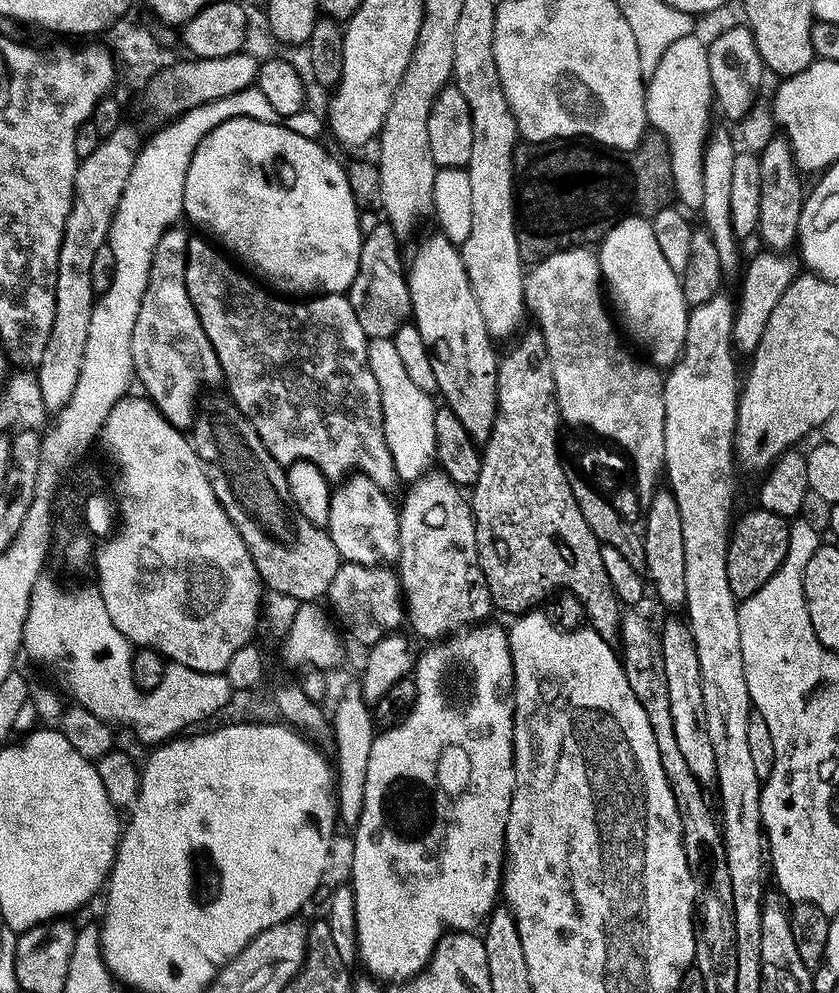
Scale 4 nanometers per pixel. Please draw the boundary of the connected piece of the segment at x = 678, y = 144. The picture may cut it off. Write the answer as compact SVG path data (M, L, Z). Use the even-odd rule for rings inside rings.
M699 35L682 37L664 51L657 69L647 81L645 94L645 114L647 123L655 126L663 134L670 153L675 179L692 188L701 183L702 176L697 169L704 159L708 136L708 123L714 113L714 97L708 69L708 50ZM688 168L688 169L687 169ZM696 168L696 172L694 169Z

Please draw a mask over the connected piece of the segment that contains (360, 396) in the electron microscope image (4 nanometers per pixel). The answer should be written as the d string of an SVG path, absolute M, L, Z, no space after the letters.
M196 240L189 243L186 248L186 263L184 266L186 278L186 290L190 294L190 302L200 319L202 330L206 338L212 343L212 349L216 355L216 361L220 364L223 379L228 379L228 392L231 403L235 404L236 411L241 412L256 428L258 438L266 446L266 450L281 466L297 464L301 460L313 464L329 482L339 481L349 474L363 474L371 478L379 488L392 490L398 484L394 458L388 449L388 443L384 440L384 407L380 401L378 390L378 378L368 365L368 341L369 336L362 330L362 322L358 322L358 314L354 306L344 294L320 294L315 298L308 298L305 304L291 304L291 299L281 298L271 291L263 292L248 276L243 276L226 257L220 252L215 252L204 240Z

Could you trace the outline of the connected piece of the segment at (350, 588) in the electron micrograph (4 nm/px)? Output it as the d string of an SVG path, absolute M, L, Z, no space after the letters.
M341 563L340 569L330 582L326 600L332 603L331 615L345 633L396 634L401 631L406 620L406 605L402 599L402 589L397 577L393 573L391 576L382 566L367 568L361 564Z

